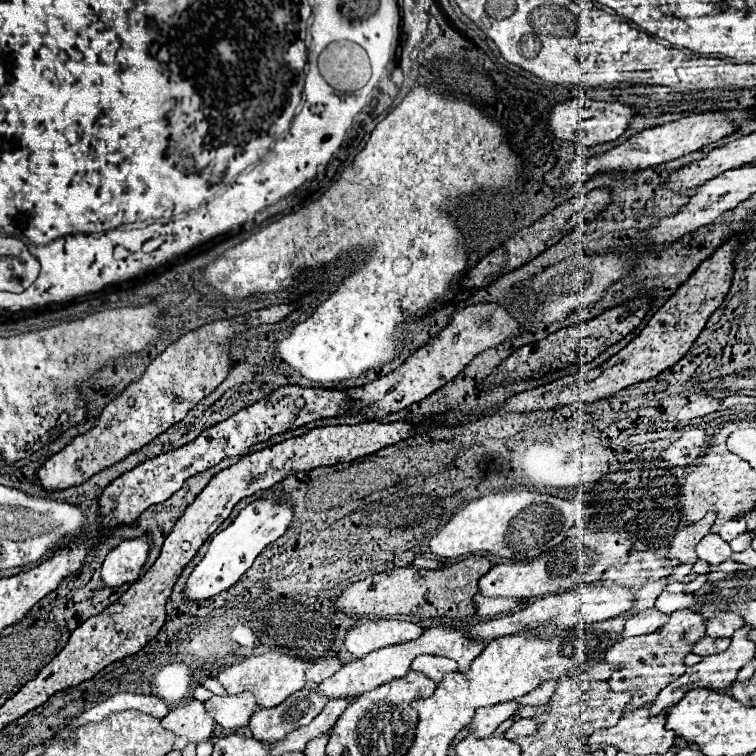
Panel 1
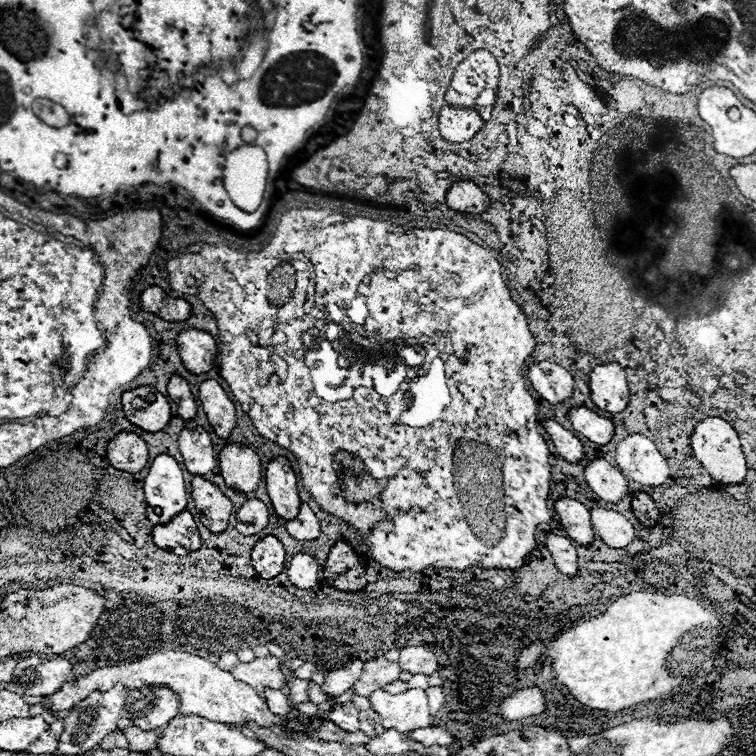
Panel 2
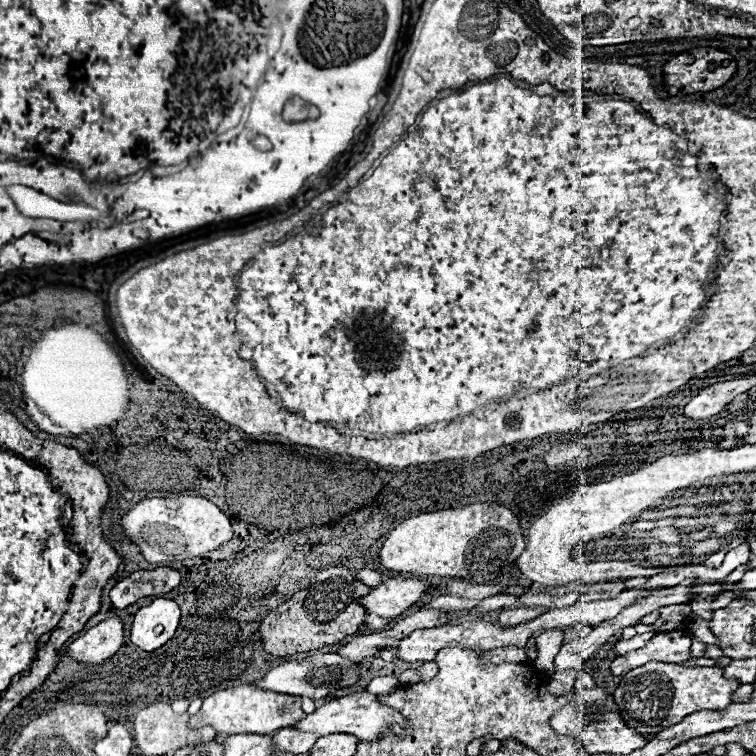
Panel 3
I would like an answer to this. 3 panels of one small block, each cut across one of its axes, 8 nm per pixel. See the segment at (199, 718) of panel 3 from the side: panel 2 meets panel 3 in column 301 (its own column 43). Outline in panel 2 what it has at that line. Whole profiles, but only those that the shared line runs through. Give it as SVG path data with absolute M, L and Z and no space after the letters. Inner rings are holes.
M164 650L164 652L156 652L138 660L130 660L130 662L120 662L118 666L106 666L106 668L96 668L86 676L80 676L74 682L66 682L58 694L46 696L44 698L44 706L38 704L30 704L30 714L40 714L48 724L56 722L56 716L52 712L48 712L46 708L52 708L54 712L62 712L62 710L72 710L74 706L78 706L78 702L82 702L84 698L88 698L88 694L92 692L106 692L110 690L114 684L124 684L128 690L138 690L144 686L168 686L174 694L178 694L180 698L180 712L182 714L196 714L196 716L204 716L212 722L226 722L226 724L244 724L246 720L254 720L258 726L284 726L290 728L294 732L304 734L306 728L292 720L292 722L284 722L282 718L276 718L268 706L262 702L262 698L256 694L256 690L240 680L236 680L230 672L218 668L214 662L188 654L188 652L174 652L174 650Z

